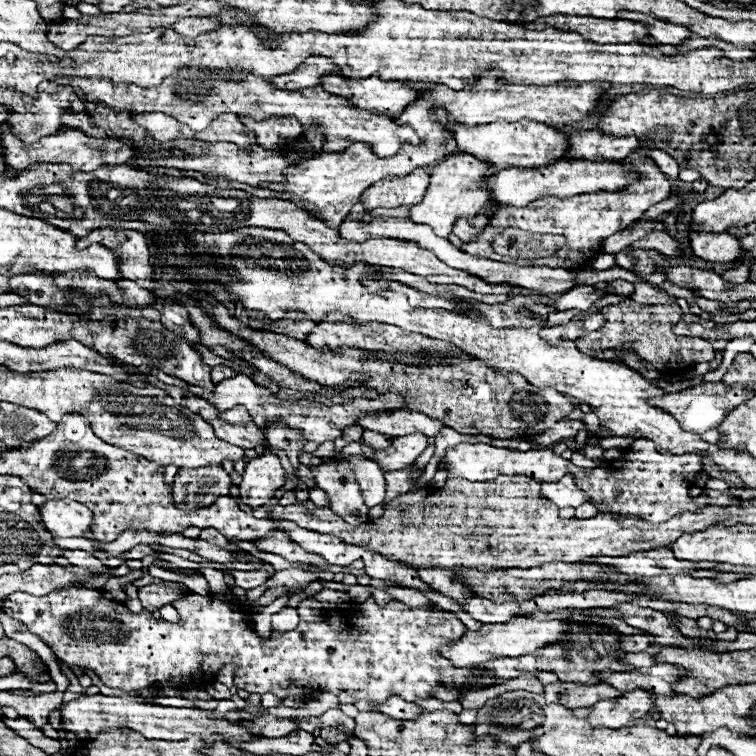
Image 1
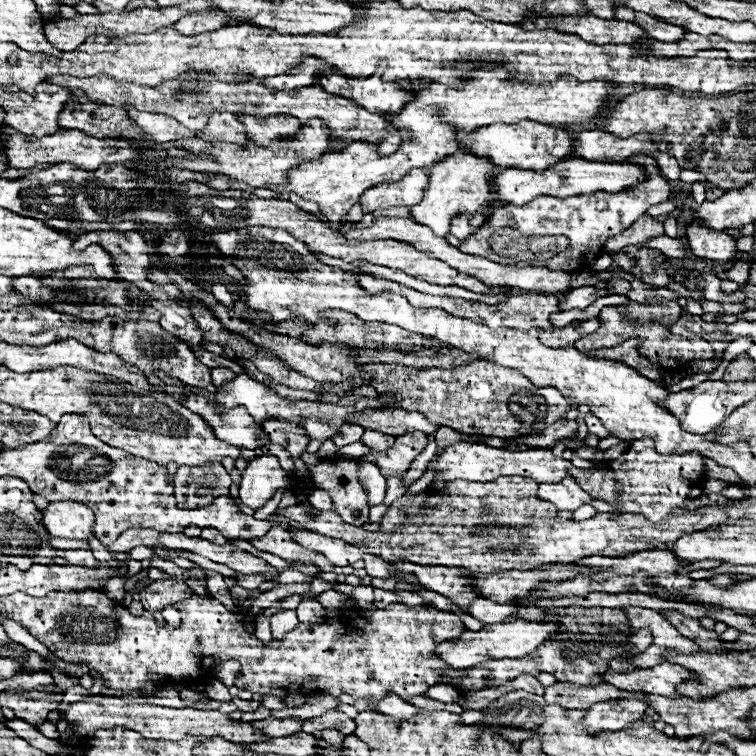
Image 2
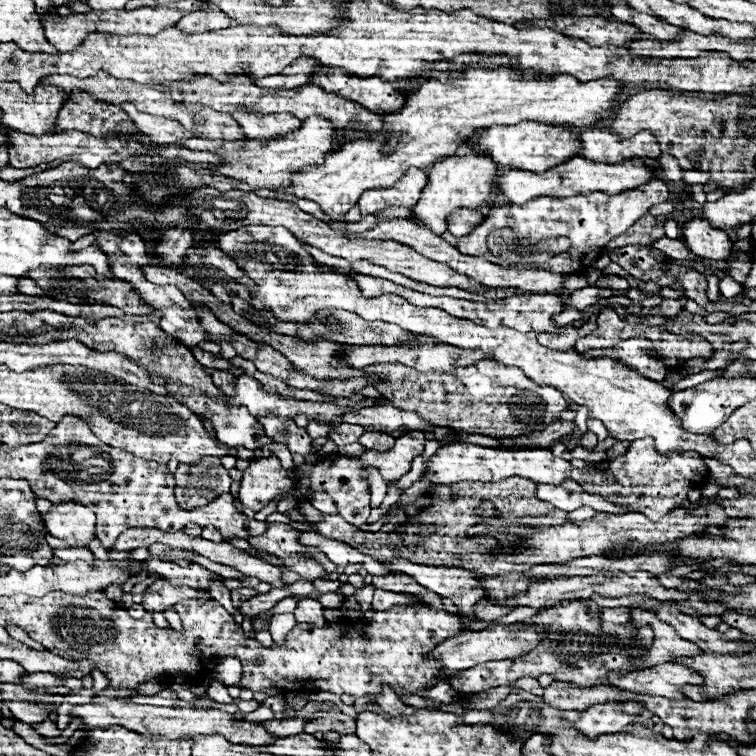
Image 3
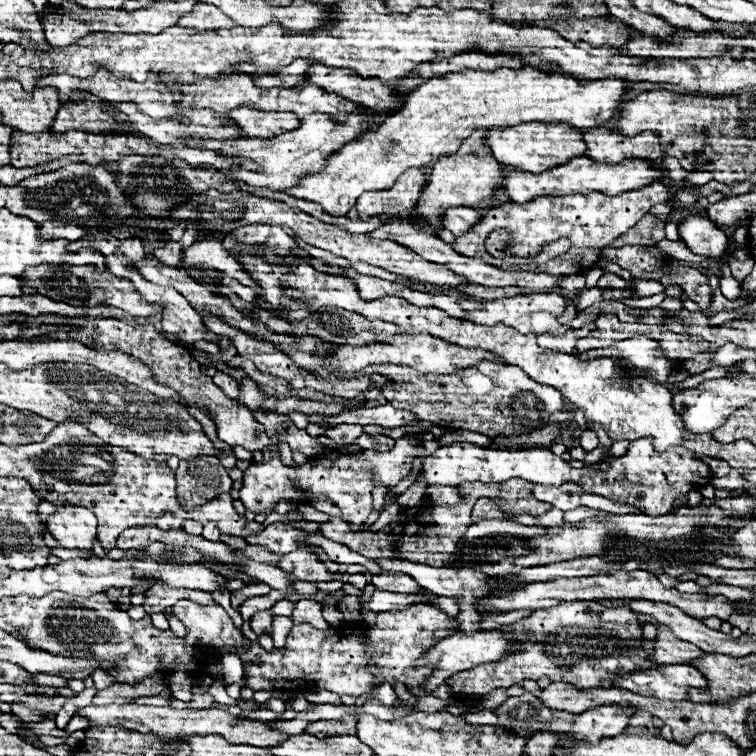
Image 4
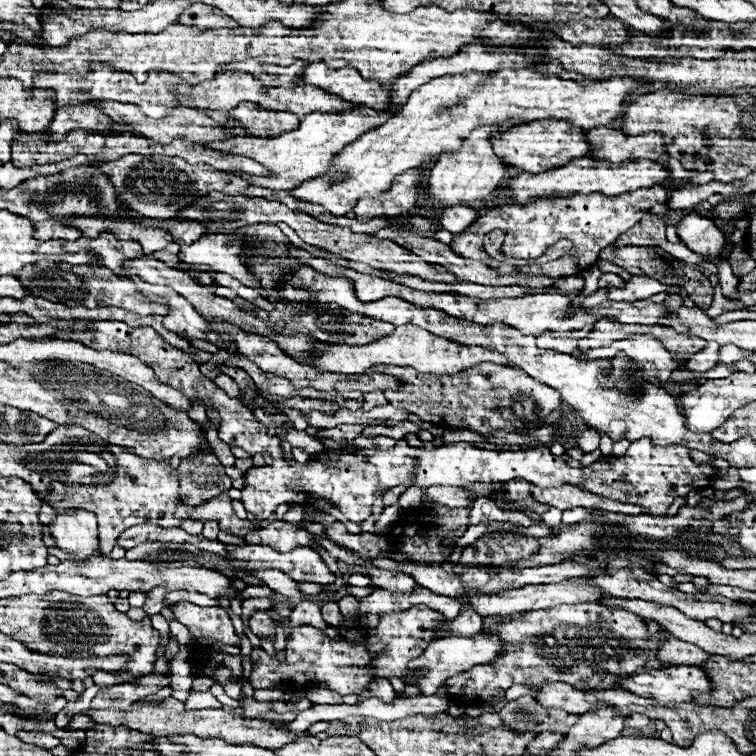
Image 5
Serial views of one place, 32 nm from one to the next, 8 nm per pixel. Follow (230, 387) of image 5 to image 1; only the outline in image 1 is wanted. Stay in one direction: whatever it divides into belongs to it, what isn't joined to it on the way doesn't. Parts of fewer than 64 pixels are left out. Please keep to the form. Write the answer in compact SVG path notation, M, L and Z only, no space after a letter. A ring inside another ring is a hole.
M214 366L212 368L212 382L215 385L226 380L226 378L232 378L232 376L236 376L236 372L232 372L228 366Z

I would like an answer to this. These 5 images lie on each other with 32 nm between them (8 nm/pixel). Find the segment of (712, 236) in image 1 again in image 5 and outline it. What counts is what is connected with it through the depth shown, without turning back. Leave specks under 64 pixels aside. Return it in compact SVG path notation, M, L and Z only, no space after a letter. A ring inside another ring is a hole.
M696 212L686 214L678 224L676 232L680 240L696 254L702 256L720 256L724 250L724 234L714 226L710 218L704 218Z

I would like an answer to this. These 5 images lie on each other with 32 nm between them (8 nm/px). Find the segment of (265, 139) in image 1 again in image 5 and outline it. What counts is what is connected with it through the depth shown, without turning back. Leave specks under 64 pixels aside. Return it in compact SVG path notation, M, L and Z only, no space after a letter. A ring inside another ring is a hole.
M244 102L232 108L230 116L240 120L240 124L244 124L250 136L260 136L260 138L276 138L284 132L296 130L300 124L298 116L292 116L290 112L264 110L252 102Z

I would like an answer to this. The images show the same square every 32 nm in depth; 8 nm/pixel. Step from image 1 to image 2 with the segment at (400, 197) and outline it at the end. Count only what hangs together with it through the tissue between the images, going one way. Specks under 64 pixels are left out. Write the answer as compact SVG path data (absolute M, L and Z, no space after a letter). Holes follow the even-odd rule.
M412 168L402 180L392 184L380 184L362 194L360 206L364 214L392 206L414 206L422 200L422 192L428 186L428 176L422 168Z

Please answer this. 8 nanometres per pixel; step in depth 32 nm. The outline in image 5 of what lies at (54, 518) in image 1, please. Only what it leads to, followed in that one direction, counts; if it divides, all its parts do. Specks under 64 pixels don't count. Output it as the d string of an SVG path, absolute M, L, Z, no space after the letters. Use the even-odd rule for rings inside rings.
M74 510L70 514L58 514L48 528L56 546L72 554L74 562L88 562L98 556L98 526L92 512Z

